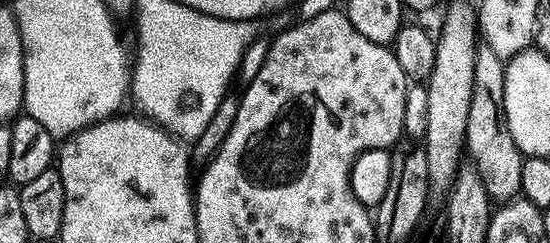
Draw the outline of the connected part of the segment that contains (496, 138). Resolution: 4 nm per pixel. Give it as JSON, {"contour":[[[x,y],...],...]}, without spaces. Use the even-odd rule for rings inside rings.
{"contour":[[[481,46],[474,63],[474,89],[470,97],[470,117],[466,121],[466,155],[476,168],[490,200],[504,205],[520,195],[524,159],[508,131],[504,113],[503,85],[505,60],[491,46]]]}

